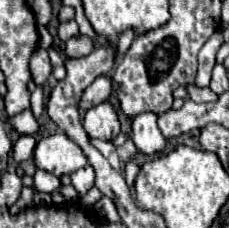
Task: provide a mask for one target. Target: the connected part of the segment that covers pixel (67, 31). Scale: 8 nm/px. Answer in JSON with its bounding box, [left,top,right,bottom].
[58,20,78,42]

